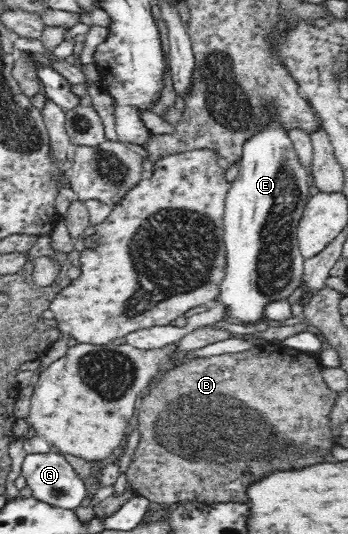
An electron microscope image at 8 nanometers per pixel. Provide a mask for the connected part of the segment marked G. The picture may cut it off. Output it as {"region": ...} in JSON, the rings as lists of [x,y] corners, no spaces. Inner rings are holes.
{"region":[[[58,452],[26,454],[22,463],[21,475],[25,477],[26,484],[33,491],[33,496],[43,503],[63,509],[77,509],[81,502],[87,498],[87,490],[81,478],[73,471],[71,463],[59,455]]]}

